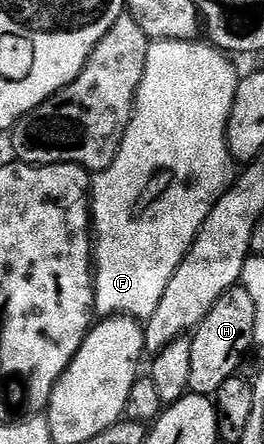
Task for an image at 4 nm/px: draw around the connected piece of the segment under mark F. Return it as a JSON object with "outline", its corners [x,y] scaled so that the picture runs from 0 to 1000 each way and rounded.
{"outline":[[[614,90],[568,95],[557,119],[557,146],[542,164],[542,182],[519,203],[519,230],[504,236],[504,261],[489,288],[458,320],[451,345],[436,363],[402,385],[364,387],[345,403],[345,520],[360,532],[360,617],[352,622],[352,689],[364,707],[383,714],[417,709],[496,709],[523,723],[545,723],[587,705],[602,678],[629,655],[648,624],[663,624],[663,606],[678,606],[686,590],[708,579],[769,498],[799,480],[799,471],[860,435],[860,426],[890,410],[890,360],[860,327],[860,282],[867,257],[890,227],[905,160],[883,153],[864,122],[841,119],[788,95],[765,92]]]}

